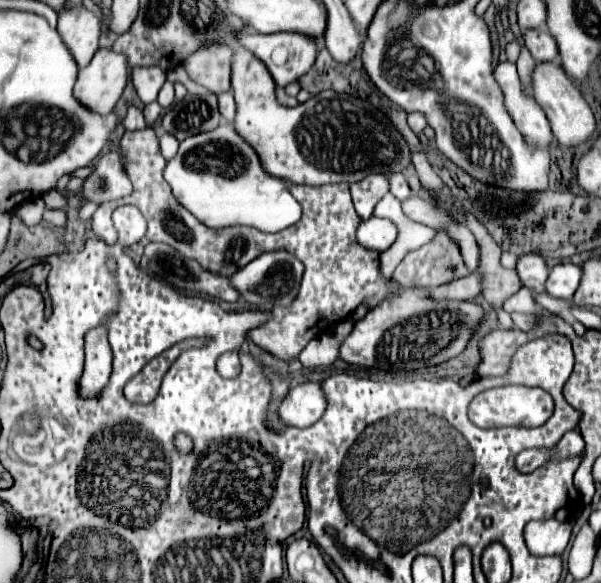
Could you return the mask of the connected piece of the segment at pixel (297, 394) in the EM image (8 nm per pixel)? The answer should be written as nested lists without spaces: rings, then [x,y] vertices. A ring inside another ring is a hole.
[[[304,382],[292,388],[276,410],[276,418],[284,426],[308,428],[326,410],[326,398],[318,382]]]

